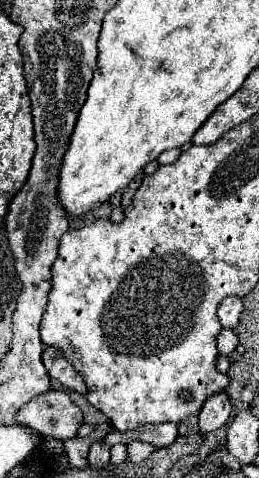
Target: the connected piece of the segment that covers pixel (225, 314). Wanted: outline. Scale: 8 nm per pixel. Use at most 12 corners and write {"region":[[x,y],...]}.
{"region":[[227,296],[217,310],[221,326],[233,330],[243,314],[243,300]]}

